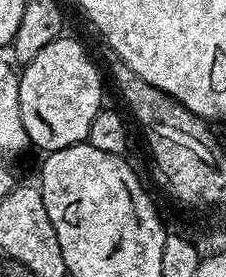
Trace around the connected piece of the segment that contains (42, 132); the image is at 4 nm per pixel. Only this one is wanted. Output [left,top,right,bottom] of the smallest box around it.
[19,38,101,153]

